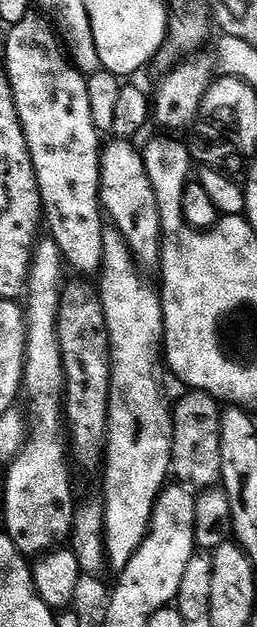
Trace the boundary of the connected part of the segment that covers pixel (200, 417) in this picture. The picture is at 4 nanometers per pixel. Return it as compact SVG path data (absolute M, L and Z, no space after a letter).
M205 391L183 392L185 395L170 411L170 434L172 437L171 474L189 489L215 488L220 483L222 443L220 441L221 404Z

